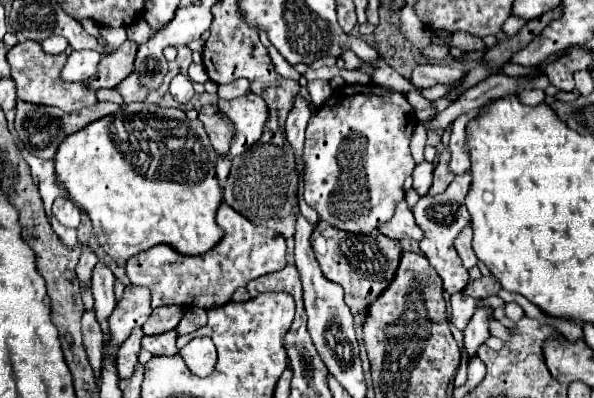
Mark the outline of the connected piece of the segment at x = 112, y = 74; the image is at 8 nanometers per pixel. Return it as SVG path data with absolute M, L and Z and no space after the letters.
M126 40L120 48L112 50L108 56L100 60L98 72L92 80L86 84L96 92L100 88L114 88L118 86L126 76L134 72L134 58L136 58L138 46L130 40Z

